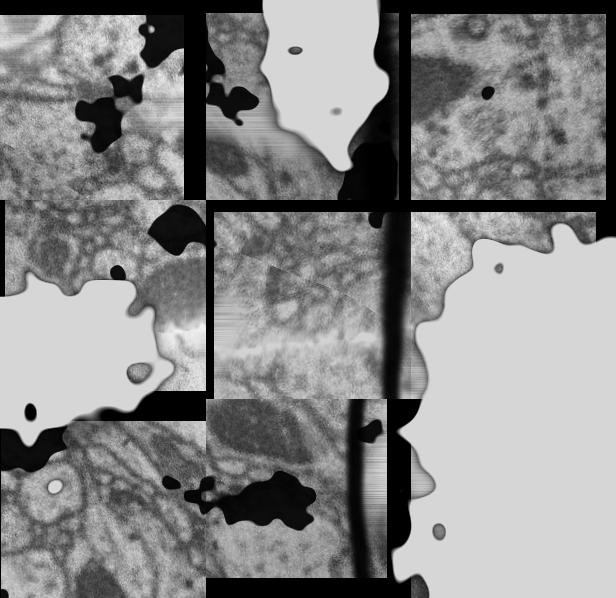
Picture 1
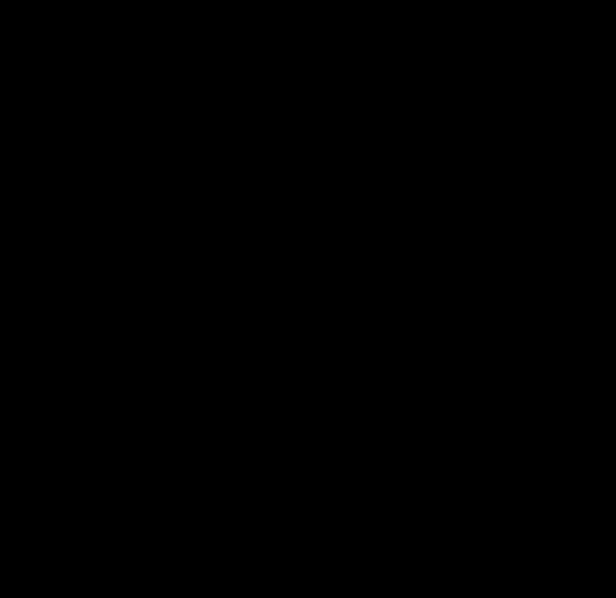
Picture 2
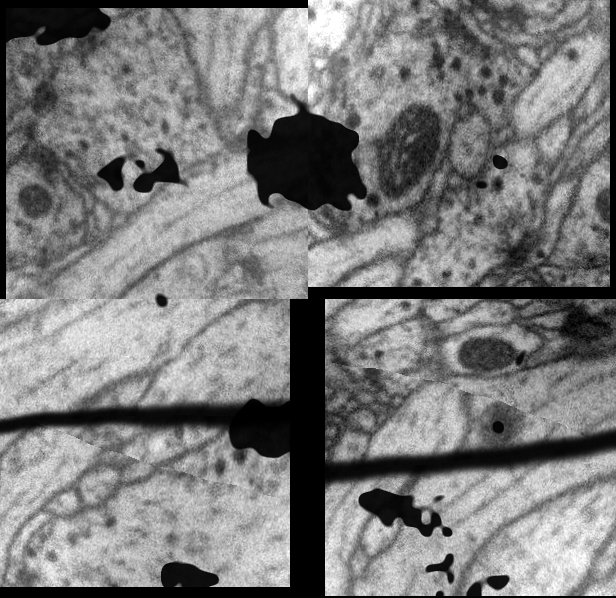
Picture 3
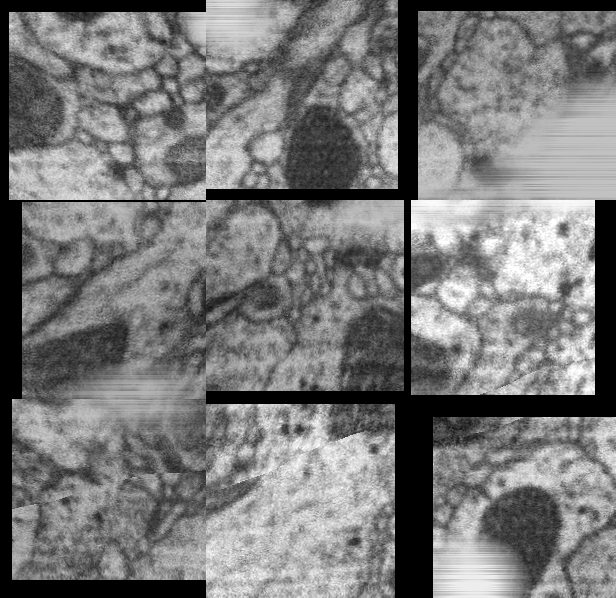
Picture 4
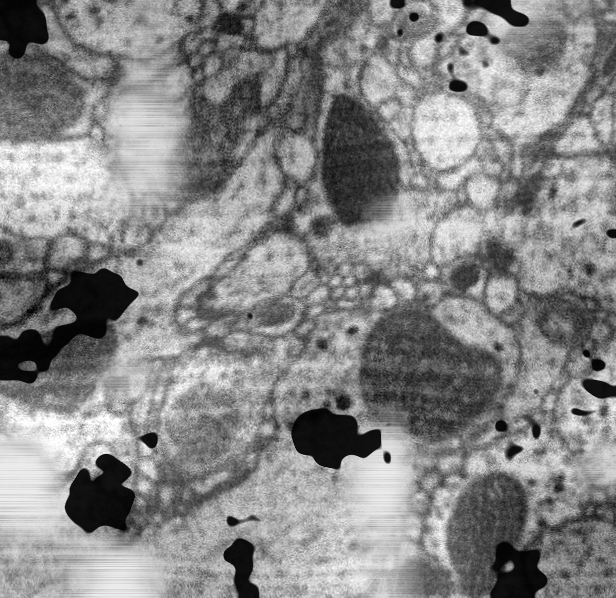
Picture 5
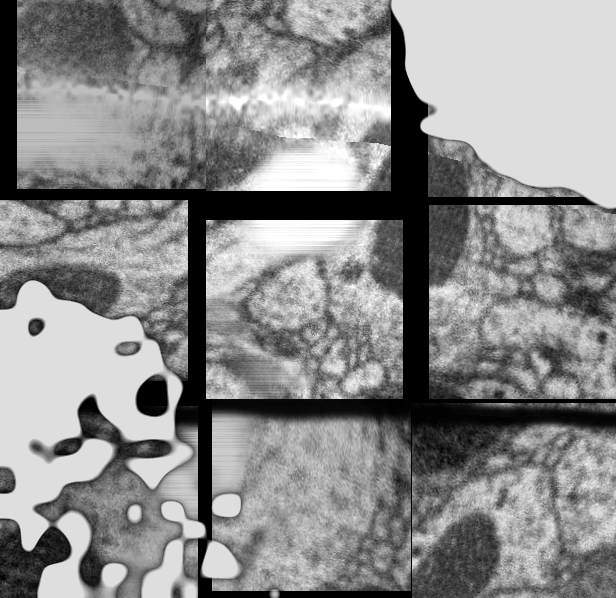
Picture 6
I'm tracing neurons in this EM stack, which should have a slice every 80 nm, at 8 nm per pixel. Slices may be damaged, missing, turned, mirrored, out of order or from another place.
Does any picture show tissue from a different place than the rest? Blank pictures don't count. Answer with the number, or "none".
3

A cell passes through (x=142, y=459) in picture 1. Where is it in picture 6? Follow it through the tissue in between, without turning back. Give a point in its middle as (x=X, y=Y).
(x=319, y=14)

